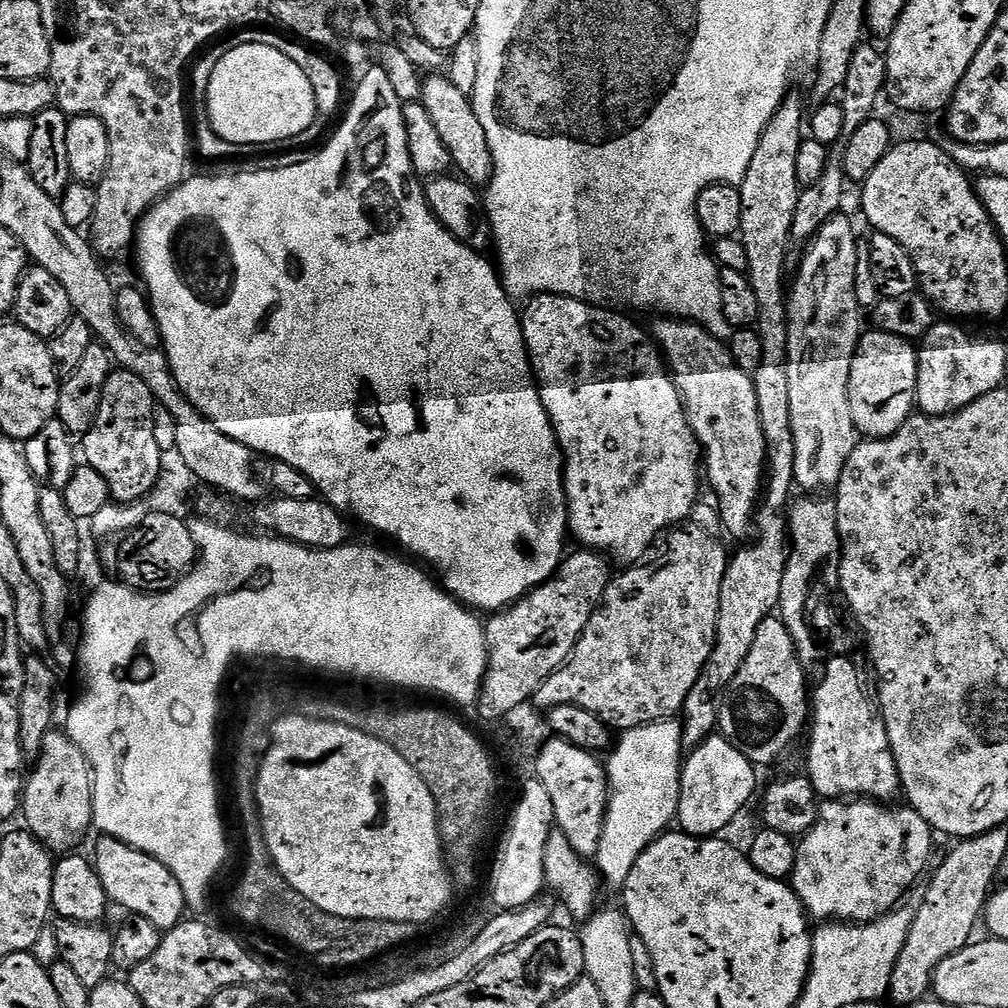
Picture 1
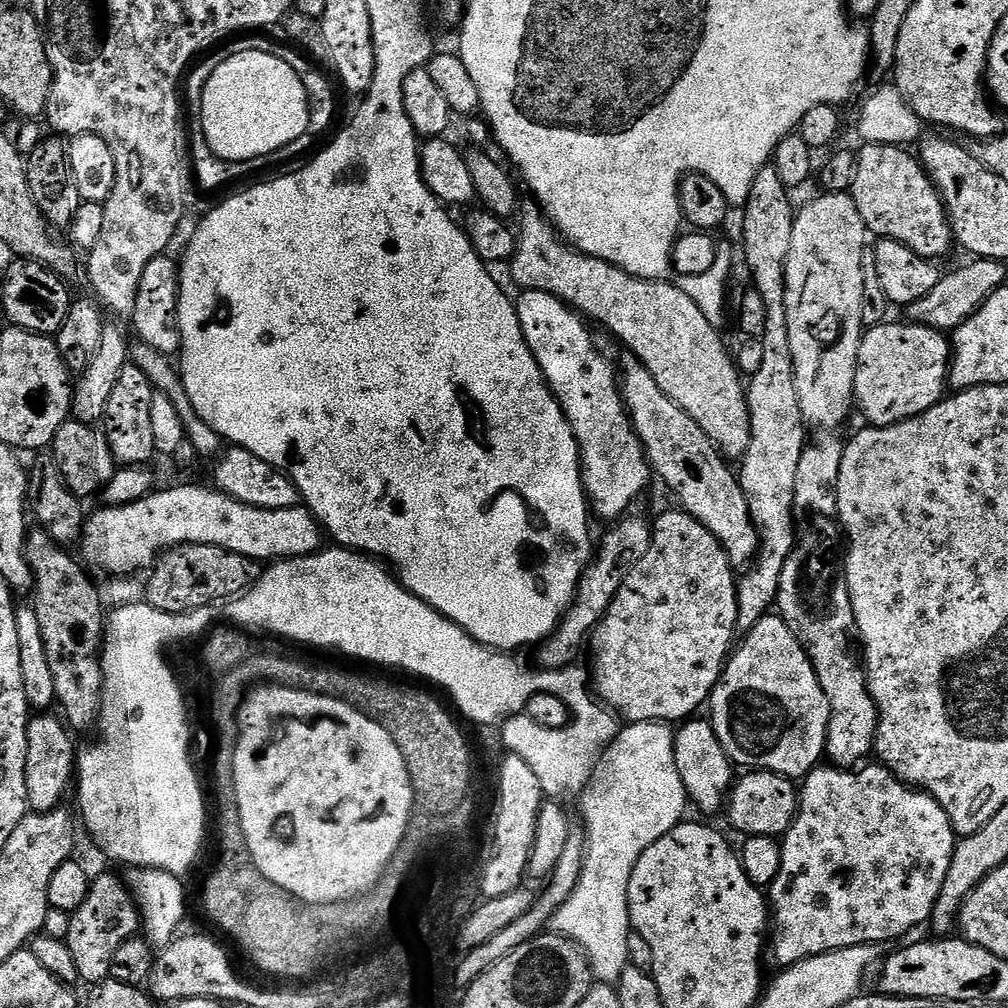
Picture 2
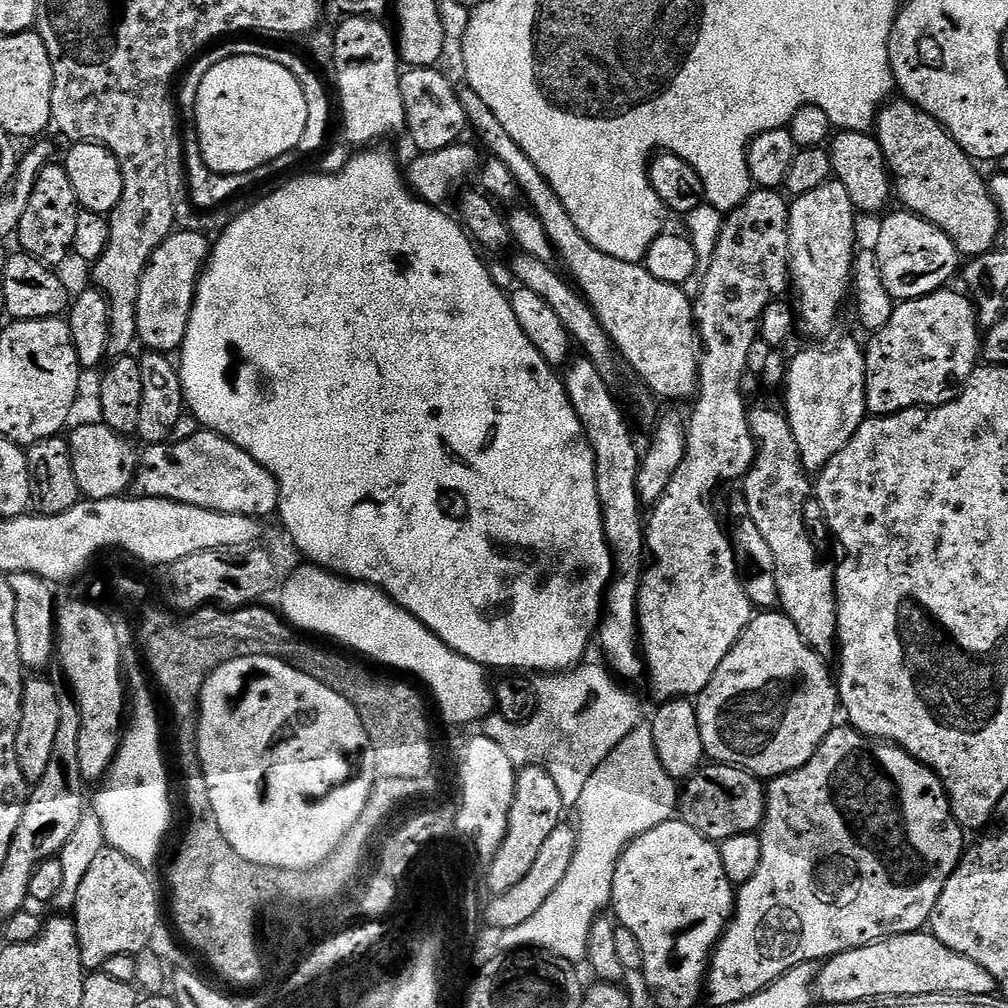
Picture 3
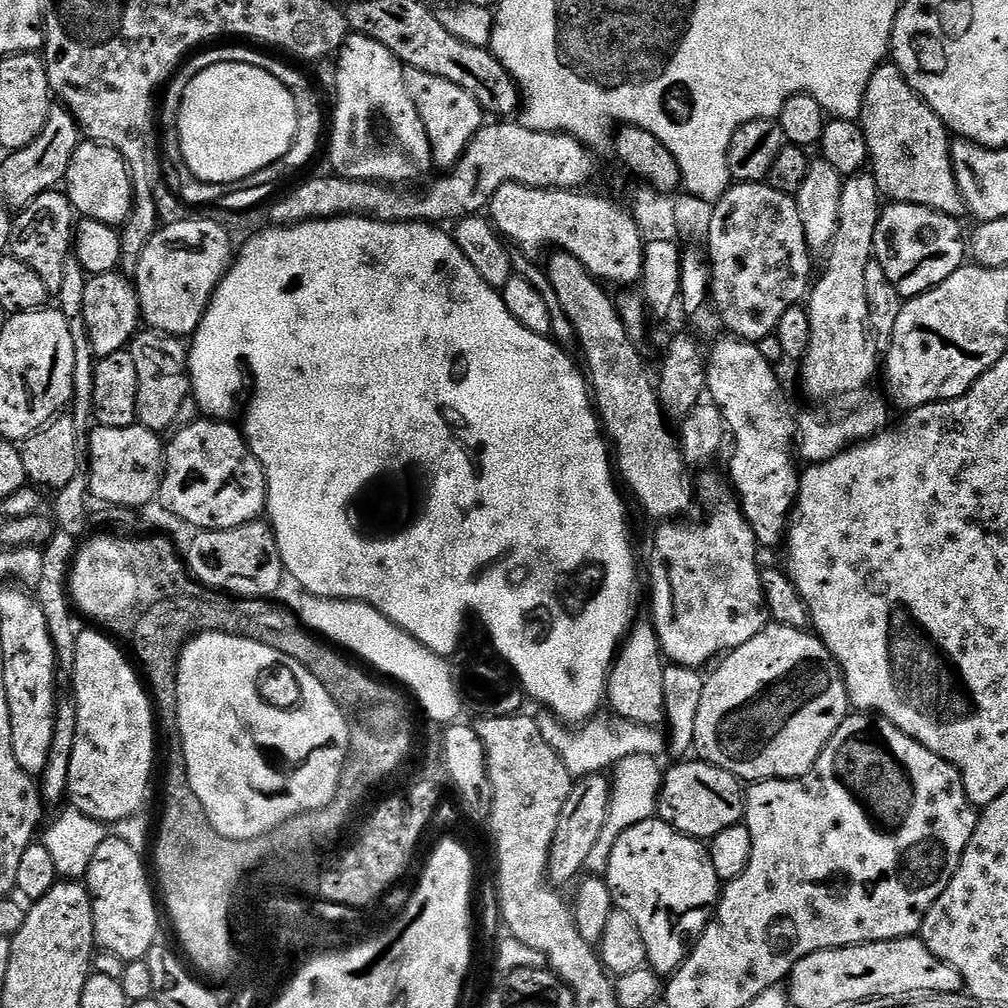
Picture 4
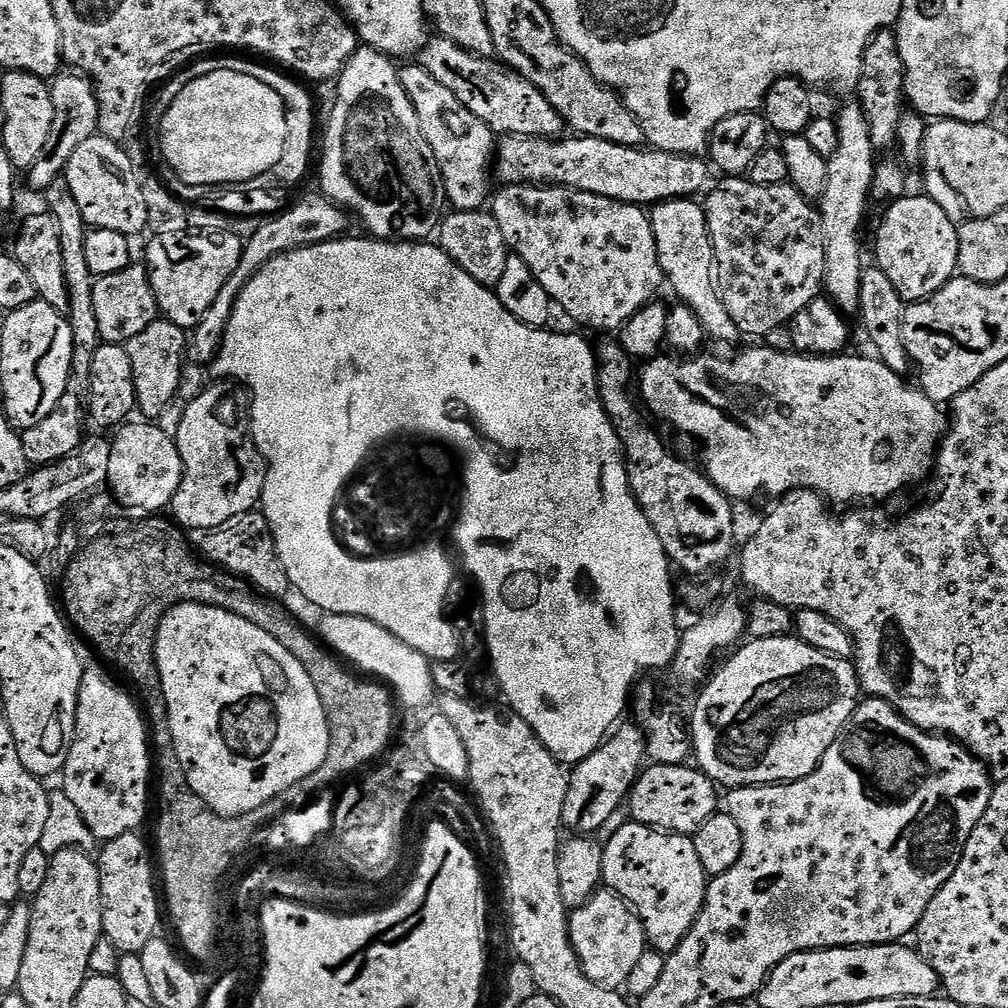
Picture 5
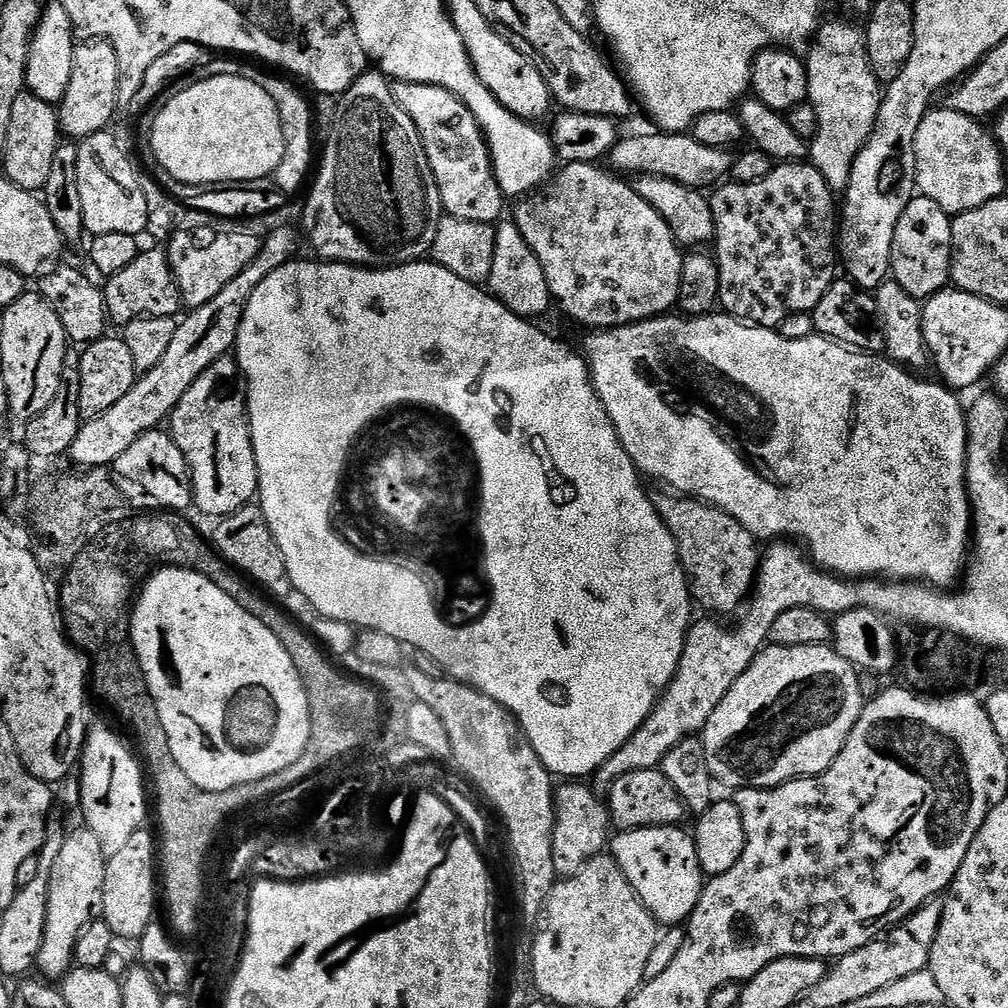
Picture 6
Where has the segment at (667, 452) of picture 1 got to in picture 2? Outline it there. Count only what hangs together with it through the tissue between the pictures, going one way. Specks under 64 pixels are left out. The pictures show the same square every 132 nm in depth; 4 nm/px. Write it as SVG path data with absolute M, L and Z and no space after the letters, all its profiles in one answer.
M524 290L519 295L514 303L524 341L544 371L544 379L566 414L580 447L584 495L595 515L597 512L607 522L615 522L631 509L628 507L654 480L654 473L648 467L648 456L624 408L617 369L613 361L611 364L602 353L596 352L592 332L581 313L550 292Z

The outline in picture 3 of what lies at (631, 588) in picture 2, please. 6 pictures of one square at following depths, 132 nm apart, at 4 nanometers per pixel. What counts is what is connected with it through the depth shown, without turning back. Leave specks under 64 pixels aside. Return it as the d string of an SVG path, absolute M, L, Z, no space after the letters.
M753 190L747 198L731 212L723 217L721 234L718 238L717 249L714 250L713 261L710 262L710 270L706 273L705 281L702 282L701 292L694 299L694 315L696 318L696 330L700 337L700 382L696 389L692 413L687 413L686 427L688 430L688 449L684 455L682 466L670 478L670 486L666 486L666 494L662 494L660 500L655 501L656 508L646 520L646 552L650 559L647 561L644 575L640 578L640 589L638 590L638 626L640 627L640 646L646 669L646 684L652 687L652 692L657 696L657 701L665 702L677 698L696 698L704 691L704 688L714 678L718 666L722 666L722 658L730 654L730 650L738 642L738 638L746 630L746 626L752 621L754 609L750 598L744 589L744 581L740 575L740 569L736 562L736 551L732 549L732 541L726 531L726 524L720 521L716 508L712 505L712 491L719 486L723 480L743 481L752 469L752 463L756 457L756 439L752 436L750 422L748 421L749 401L744 401L744 376L748 372L746 357L750 354L750 346L754 346L760 334L760 319L770 302L781 299L789 291L790 273L788 270L788 255L790 254L790 238L788 237L788 210L789 201L780 197L781 193L776 190Z

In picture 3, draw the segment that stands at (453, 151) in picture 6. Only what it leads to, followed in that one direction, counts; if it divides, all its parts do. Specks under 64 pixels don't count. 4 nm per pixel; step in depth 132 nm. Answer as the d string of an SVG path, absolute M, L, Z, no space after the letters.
M408 66L400 73L400 89L402 90L402 102L406 106L406 136L412 139L412 144L420 152L437 152L446 146L457 143L460 136L468 128L468 115L460 101L457 85L452 85L446 77L440 73L439 67L417 68Z

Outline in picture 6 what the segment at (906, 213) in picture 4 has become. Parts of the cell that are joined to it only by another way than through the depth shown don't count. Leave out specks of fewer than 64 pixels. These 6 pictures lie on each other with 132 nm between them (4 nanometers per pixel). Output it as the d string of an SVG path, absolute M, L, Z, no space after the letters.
M922 195L912 199L898 222L890 276L902 286L902 290L906 290L906 294L921 302L949 287L952 275L952 222L953 217L942 210L938 202Z

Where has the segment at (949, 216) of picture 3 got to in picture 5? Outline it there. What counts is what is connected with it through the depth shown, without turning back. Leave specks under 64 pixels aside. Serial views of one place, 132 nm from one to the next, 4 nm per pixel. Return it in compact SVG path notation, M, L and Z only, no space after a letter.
M881 30L868 43L868 49L862 62L862 78L860 79L858 95L860 95L858 97L858 103L863 108L864 117L870 126L870 138L872 139L873 146L878 150L884 150L884 148L892 148L896 144L897 150L900 151L901 157L899 156L899 159L905 165L919 165L924 155L926 120L919 112L910 107L906 99L904 93L904 63L902 62L902 54L898 50L898 38L896 37L895 31Z

